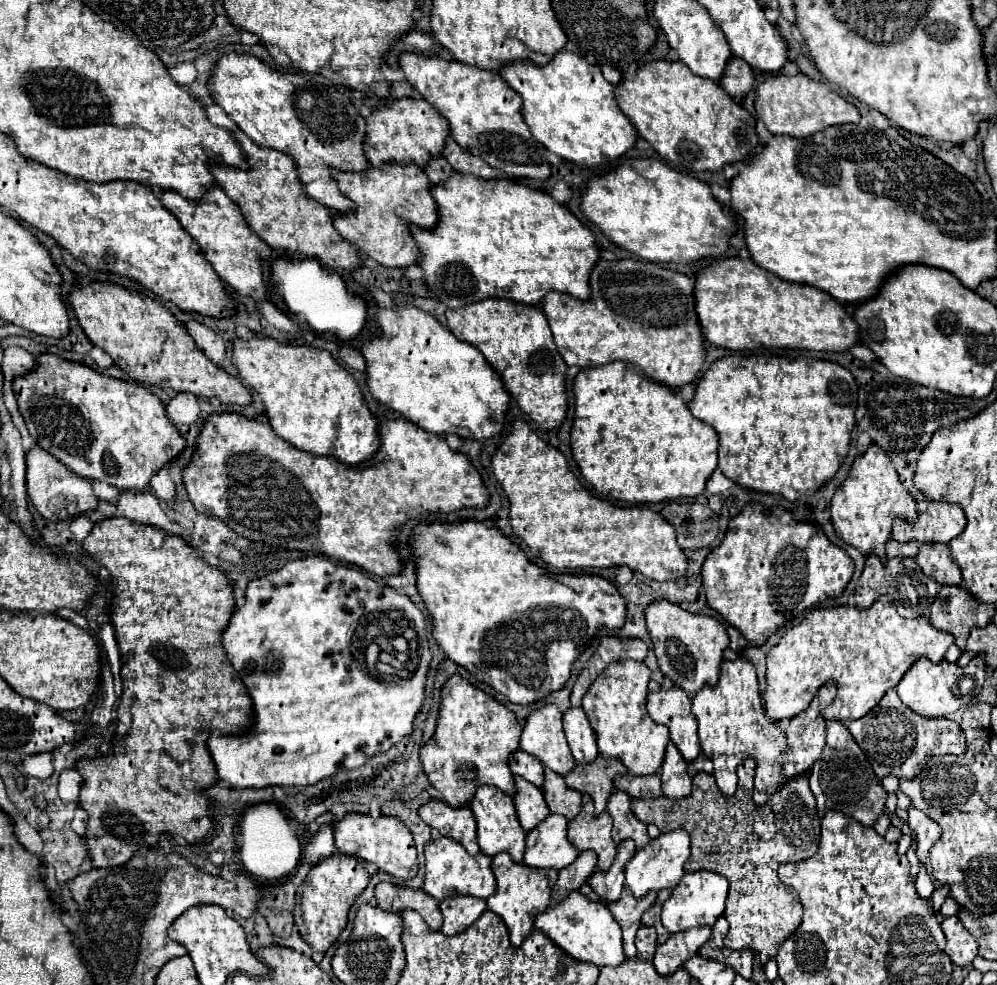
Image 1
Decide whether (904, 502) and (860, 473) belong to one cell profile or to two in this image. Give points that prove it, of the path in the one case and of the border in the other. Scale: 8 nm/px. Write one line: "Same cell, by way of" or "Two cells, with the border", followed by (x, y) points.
Same cell, by way of (884, 480), (869, 472)

